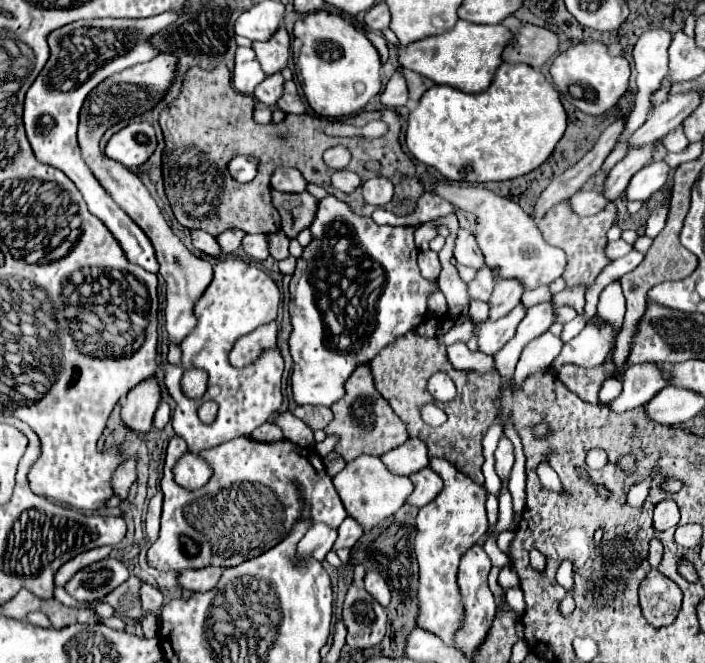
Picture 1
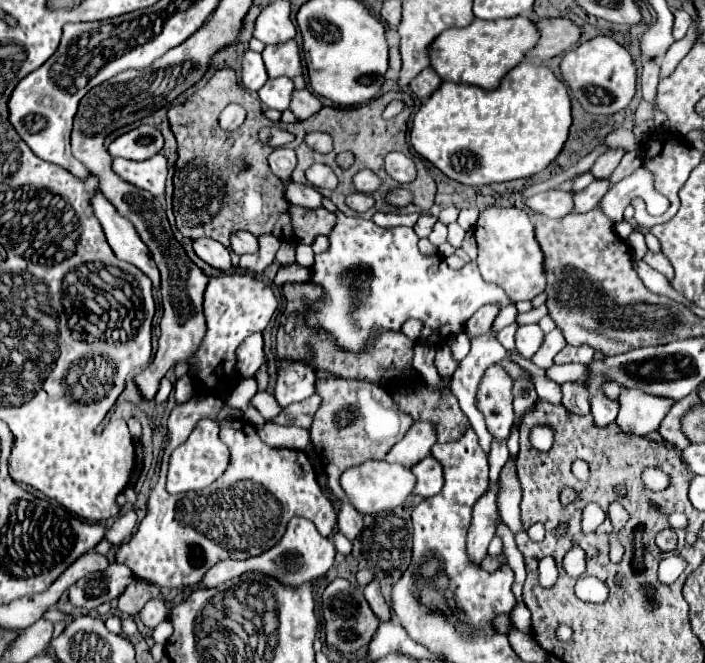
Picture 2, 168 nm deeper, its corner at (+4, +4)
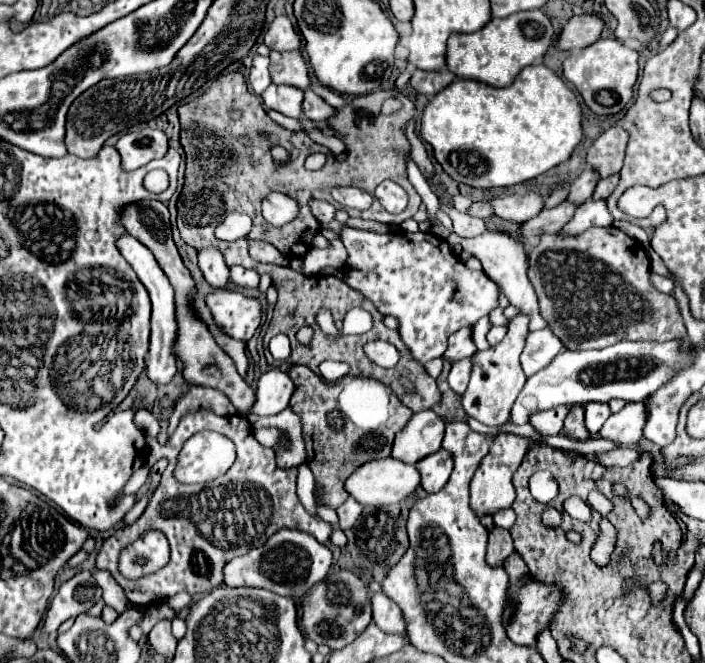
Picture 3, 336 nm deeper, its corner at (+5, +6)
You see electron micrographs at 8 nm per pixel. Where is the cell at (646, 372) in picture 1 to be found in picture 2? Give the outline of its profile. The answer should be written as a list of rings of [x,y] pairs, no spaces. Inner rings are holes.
[[[598,391],[598,395],[592,395],[590,405],[592,405],[594,423],[600,425],[600,427],[612,423],[616,419],[616,415],[618,415],[618,401],[608,399],[602,391]]]

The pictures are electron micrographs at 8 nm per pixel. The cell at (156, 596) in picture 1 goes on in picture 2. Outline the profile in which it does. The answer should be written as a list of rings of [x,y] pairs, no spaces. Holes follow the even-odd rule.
[[[150,599],[150,601],[142,607],[142,611],[140,611],[142,623],[144,623],[146,627],[150,627],[150,629],[154,629],[154,627],[156,627],[158,623],[162,623],[166,617],[168,617],[168,611],[166,611],[166,607],[164,607],[164,603],[162,603],[160,599]]]

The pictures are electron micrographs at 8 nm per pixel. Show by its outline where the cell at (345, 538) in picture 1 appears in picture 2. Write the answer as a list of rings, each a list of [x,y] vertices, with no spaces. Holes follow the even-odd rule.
[[[344,503],[338,513],[338,525],[340,533],[352,541],[362,531],[362,515],[350,503]]]

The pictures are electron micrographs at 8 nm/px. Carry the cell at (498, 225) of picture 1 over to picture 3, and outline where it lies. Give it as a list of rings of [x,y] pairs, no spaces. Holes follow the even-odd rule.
[[[451,231],[447,242],[450,245],[461,245],[463,251],[473,253],[483,263],[483,271],[487,273],[487,277],[493,277],[493,281],[497,281],[503,287],[503,293],[507,295],[509,303],[517,307],[519,313],[529,317],[529,331],[537,331],[545,327],[545,319],[539,315],[537,295],[531,282],[527,279],[527,255],[525,255],[521,241],[505,233],[497,233],[497,231],[485,231],[483,235],[471,238],[461,238]]]

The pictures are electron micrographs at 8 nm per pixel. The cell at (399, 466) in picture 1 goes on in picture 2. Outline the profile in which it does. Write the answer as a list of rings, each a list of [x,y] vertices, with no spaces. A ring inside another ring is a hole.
[[[426,421],[414,423],[410,427],[410,431],[404,435],[404,439],[388,451],[386,461],[398,463],[398,465],[404,465],[406,469],[410,469],[412,465],[416,465],[418,461],[422,461],[424,457],[430,455],[430,447],[434,443],[436,443],[434,427]]]

